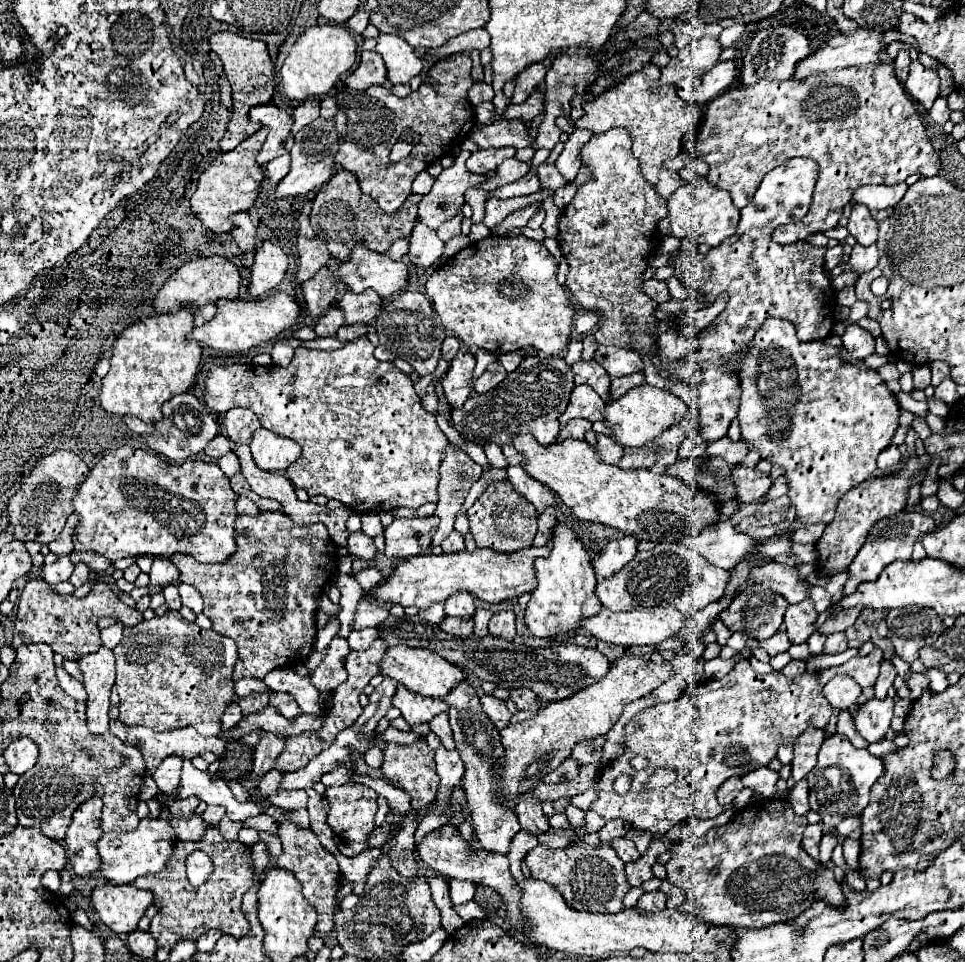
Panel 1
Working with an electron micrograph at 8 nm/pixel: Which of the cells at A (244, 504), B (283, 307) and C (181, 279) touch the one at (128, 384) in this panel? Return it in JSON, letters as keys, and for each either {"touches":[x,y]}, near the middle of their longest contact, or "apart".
{"A":"apart","B":{"touches":[193,340]},"C":{"touches":[176,312]}}

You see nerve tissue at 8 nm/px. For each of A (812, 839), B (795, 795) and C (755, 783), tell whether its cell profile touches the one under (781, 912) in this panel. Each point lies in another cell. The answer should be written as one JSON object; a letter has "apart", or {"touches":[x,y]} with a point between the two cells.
{"A":{"touches":[803,848]},"B":{"touches":[793,810]},"C":{"touches":[771,799]}}

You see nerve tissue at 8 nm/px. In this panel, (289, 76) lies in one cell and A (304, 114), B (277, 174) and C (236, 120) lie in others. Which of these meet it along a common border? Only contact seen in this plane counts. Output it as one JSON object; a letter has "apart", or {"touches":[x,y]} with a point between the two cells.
{"A":{"touches":[309,98]},"B":"apart","C":{"touches":[277,80]}}

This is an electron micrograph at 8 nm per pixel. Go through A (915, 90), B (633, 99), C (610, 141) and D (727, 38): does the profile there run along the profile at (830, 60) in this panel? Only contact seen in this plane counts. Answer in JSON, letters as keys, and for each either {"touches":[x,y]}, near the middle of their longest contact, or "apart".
{"A":"apart","B":"apart","C":"apart","D":"apart"}

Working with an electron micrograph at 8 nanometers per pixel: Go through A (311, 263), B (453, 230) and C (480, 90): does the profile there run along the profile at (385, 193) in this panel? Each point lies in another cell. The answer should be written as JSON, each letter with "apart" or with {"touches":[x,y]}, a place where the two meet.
{"A":"apart","B":"apart","C":{"touches":[467,98]}}

